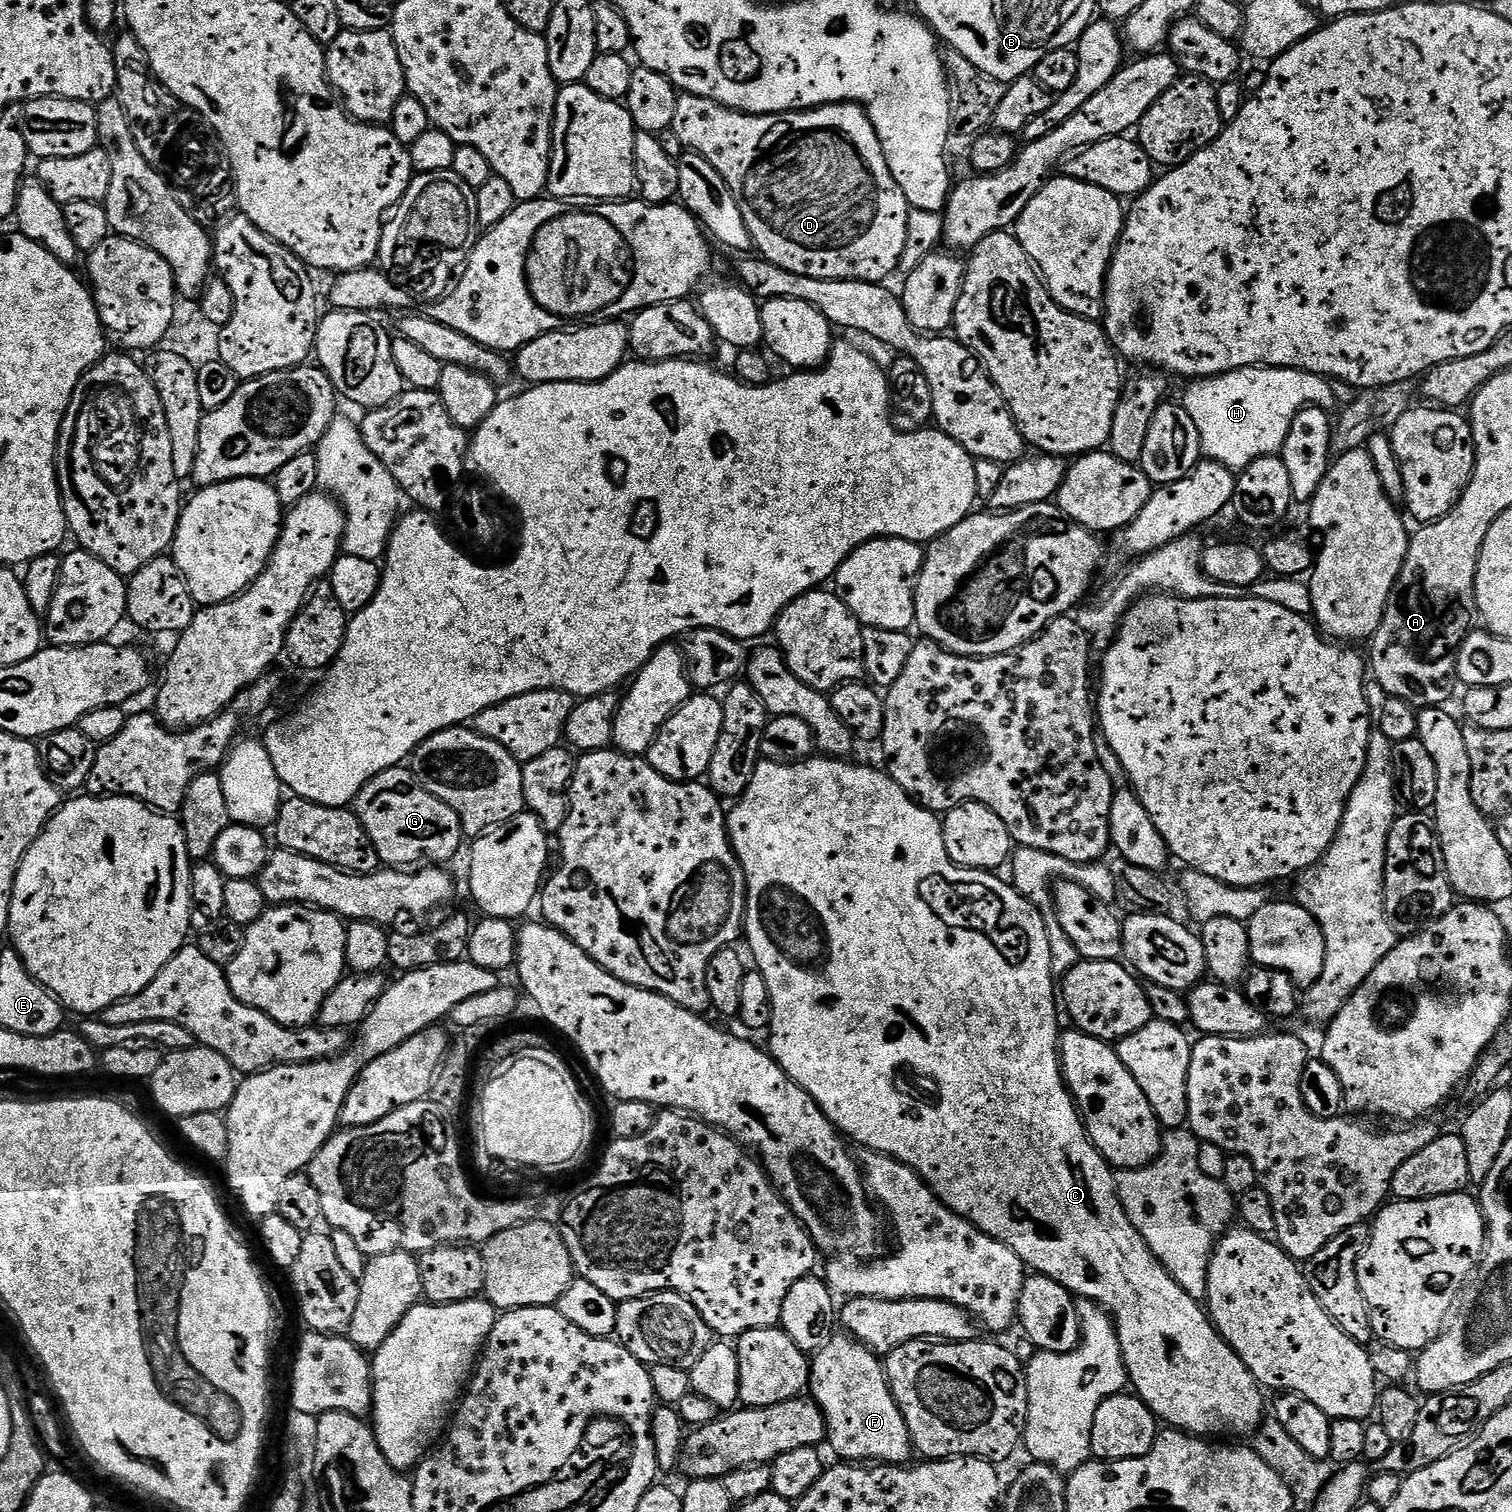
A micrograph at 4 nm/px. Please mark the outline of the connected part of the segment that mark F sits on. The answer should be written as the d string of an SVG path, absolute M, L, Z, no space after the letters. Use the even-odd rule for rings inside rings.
M836 1334L830 1342L826 1342L826 1346L817 1350L810 1360L807 1391L822 1410L828 1427L827 1443L829 1445L832 1443L832 1448L840 1455L837 1457L841 1461L907 1465L913 1459L912 1439L902 1418L902 1410L896 1405L892 1387L888 1385L885 1365L881 1357L859 1340L854 1340L847 1334Z

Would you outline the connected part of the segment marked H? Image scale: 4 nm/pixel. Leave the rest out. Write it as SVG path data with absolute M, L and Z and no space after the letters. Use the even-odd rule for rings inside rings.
M1239 368L1237 372L1226 372L1222 376L1196 378L1189 384L1192 385L1185 390L1182 403L1186 414L1194 418L1194 426L1198 426L1201 453L1207 459L1233 470L1250 466L1250 462L1263 456L1277 455L1286 442L1290 422L1302 409L1311 406L1332 410L1336 404L1333 385L1325 377L1297 368Z

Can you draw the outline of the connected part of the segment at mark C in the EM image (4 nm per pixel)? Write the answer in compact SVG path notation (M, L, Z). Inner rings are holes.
M823 754L813 755L811 758L800 760L796 764L780 764L777 760L761 759L754 770L754 778L750 778L750 786L746 786L744 793L731 805L730 811L727 813L728 837L732 839L732 848L736 851L737 858L740 859L740 865L744 871L746 890L748 891L744 910L743 935L746 937L746 940L748 936L748 948L752 951L753 962L756 963L753 964L755 971L760 972L762 978L766 978L766 987L770 989L772 1026L767 1033L767 1036L769 1035L769 1045L767 1044L767 1047L770 1049L770 1055L778 1061L782 1066L782 1070L795 1084L802 1086L811 1094L826 1114L828 1121L835 1126L836 1131L847 1137L853 1145L855 1145L854 1143L861 1144L861 1149L893 1156L896 1160L902 1161L906 1166L910 1166L928 1183L932 1193L951 1212L959 1216L965 1216L978 1230L982 1230L986 1234L990 1234L990 1238L1010 1246L1010 1250L1014 1250L1014 1254L1018 1254L1021 1262L1031 1269L1033 1273L1054 1278L1054 1282L1061 1284L1064 1289L1072 1293L1073 1297L1081 1300L1092 1300L1095 1304L1099 1304L1112 1318L1113 1325L1118 1334L1118 1342L1120 1343L1122 1358L1128 1371L1131 1387L1134 1389L1135 1395L1140 1397L1140 1401L1156 1415L1157 1421L1164 1423L1165 1420L1168 1423L1165 1425L1201 1438L1216 1438L1219 1437L1216 1436L1219 1432L1244 1432L1247 1428L1252 1427L1252 1429L1255 1429L1265 1415L1263 1412L1266 1412L1266 1400L1264 1404L1263 1396L1265 1393L1262 1391L1261 1385L1257 1384L1256 1379L1250 1374L1250 1370L1242 1362L1242 1358L1238 1358L1238 1354L1234 1349L1216 1331L1207 1311L1202 1307L1201 1301L1195 1300L1190 1294L1186 1294L1186 1290L1182 1290L1182 1286L1178 1286L1176 1279L1158 1262L1158 1258L1150 1250L1150 1246L1146 1246L1142 1234L1138 1234L1138 1230L1132 1225L1128 1215L1124 1213L1124 1207L1116 1193L1114 1169L1105 1160L1104 1155L1089 1140L1088 1132L1084 1128L1084 1119L1080 1117L1080 1111L1076 1109L1076 1102L1068 1090L1068 1085L1064 1083L1064 1075L1060 1069L1060 1037L1062 1035L1062 1027L1060 1028L1060 1016L1056 1013L1056 1004L1058 1008L1058 984L1053 977L1052 967L1050 966L1050 938L1046 930L1044 913L1037 910L1023 894L1016 891L1007 879L999 880L999 875L996 872L983 872L977 868L963 868L955 864L946 854L944 826L941 817L937 813L917 804L908 793L902 790L902 786L898 786L898 782L892 780L887 771L880 769L879 772L876 768L867 768L864 764L851 764L852 762L848 758L833 758ZM900 1068L913 1068L914 1071L921 1072L924 1076L929 1076L940 1087L940 1097L937 1098L936 1104L923 1104L922 1101L915 1100L914 1097L907 1096L904 1092L899 1092L896 1089L896 1075L899 1074Z

